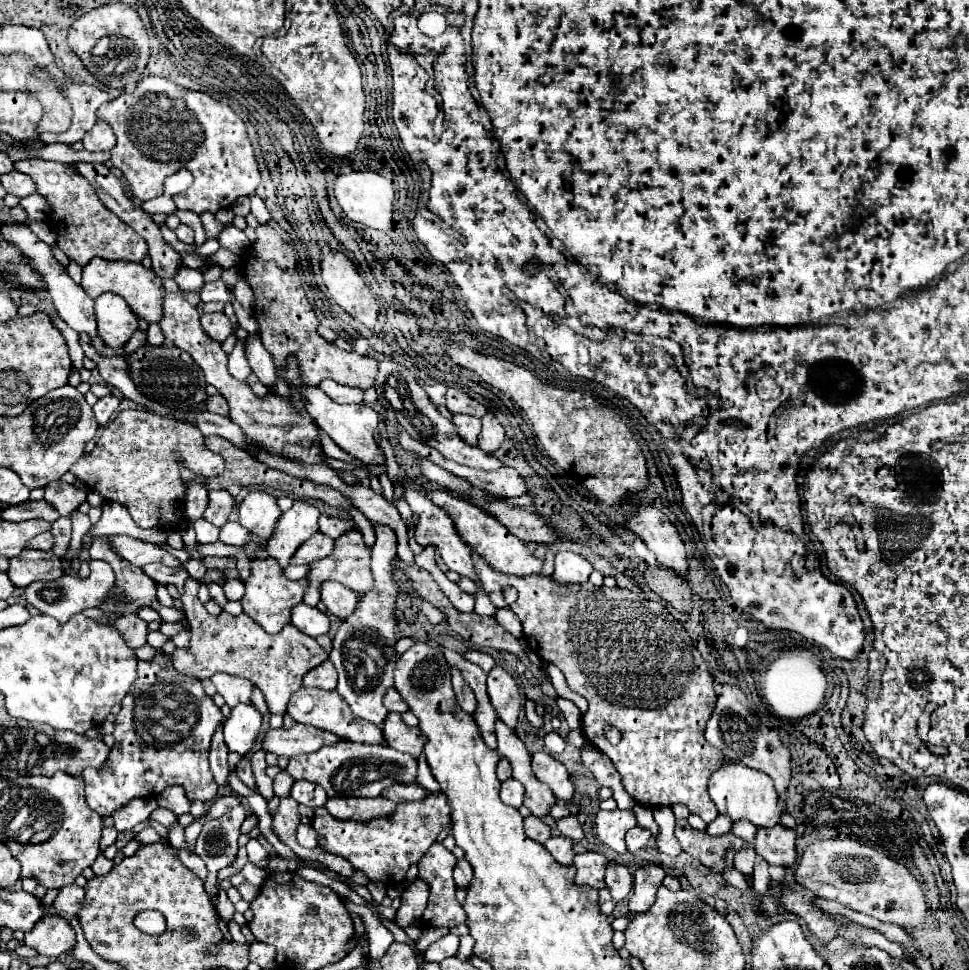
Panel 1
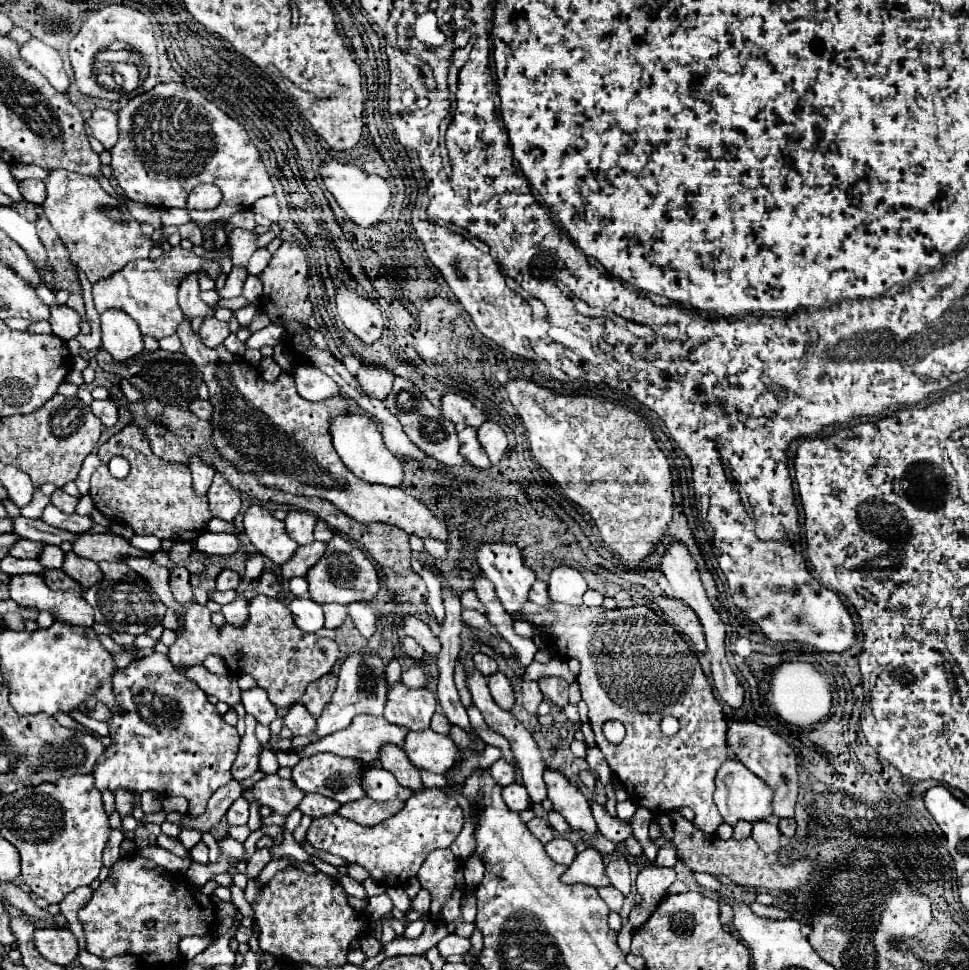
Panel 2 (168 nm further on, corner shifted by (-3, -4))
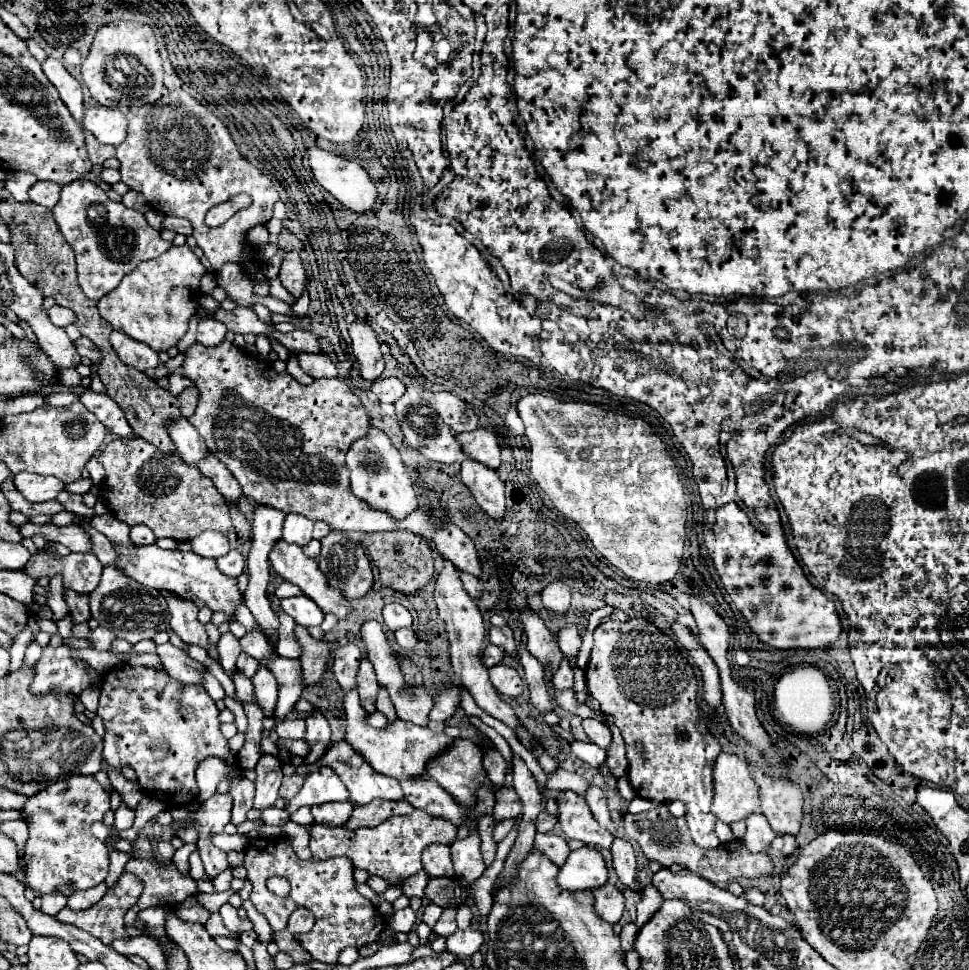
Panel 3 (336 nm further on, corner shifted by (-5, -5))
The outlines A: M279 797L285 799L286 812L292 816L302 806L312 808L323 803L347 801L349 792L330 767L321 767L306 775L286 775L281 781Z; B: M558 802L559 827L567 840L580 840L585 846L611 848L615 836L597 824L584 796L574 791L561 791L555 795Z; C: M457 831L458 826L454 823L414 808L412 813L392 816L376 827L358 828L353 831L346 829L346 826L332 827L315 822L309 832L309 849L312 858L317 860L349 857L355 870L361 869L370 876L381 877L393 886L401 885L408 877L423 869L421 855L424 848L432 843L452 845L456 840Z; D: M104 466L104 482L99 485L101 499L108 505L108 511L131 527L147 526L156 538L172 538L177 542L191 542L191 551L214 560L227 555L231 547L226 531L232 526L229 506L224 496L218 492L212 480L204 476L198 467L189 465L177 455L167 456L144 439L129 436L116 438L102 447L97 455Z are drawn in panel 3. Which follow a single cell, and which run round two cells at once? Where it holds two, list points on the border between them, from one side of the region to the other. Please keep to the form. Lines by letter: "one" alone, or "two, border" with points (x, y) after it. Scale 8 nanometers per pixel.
A: two, border (305, 775), (299, 791), (287, 802)
B: one
C: one
D: two, border (225, 534), (219, 530), (207, 529), (200, 532), (191, 542)

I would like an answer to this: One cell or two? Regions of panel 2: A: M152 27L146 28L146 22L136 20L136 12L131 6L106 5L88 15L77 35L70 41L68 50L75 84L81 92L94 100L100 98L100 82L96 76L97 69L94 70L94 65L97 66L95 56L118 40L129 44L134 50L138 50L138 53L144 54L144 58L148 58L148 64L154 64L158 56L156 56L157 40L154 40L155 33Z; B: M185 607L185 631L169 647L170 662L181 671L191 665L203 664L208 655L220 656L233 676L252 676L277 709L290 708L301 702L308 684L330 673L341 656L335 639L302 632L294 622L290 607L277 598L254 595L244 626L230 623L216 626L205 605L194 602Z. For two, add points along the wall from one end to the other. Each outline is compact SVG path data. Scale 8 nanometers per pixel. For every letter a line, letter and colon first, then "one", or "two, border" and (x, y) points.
A: one
B: one

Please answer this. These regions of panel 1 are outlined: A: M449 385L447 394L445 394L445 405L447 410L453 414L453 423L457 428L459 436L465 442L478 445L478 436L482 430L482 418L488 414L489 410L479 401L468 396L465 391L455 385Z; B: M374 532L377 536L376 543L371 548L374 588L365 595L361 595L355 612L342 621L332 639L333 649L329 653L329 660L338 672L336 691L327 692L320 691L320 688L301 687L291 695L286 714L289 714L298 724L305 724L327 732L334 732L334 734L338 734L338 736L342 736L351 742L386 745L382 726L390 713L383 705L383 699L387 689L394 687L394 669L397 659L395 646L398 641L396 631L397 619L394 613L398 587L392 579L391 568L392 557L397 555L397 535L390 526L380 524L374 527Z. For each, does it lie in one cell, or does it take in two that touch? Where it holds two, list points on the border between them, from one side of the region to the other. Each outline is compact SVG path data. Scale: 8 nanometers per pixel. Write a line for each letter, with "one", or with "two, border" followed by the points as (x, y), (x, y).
A: two, border (454, 415), (465, 414), (481, 419)
B: two, border (336, 691), (353, 714), (381, 727)

